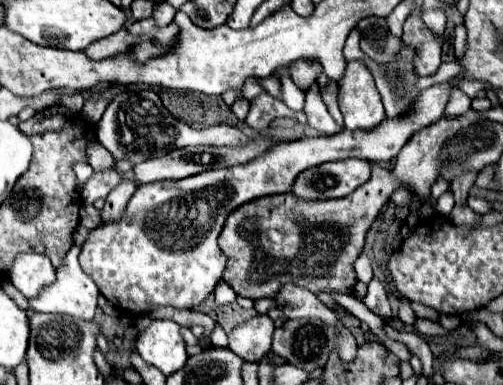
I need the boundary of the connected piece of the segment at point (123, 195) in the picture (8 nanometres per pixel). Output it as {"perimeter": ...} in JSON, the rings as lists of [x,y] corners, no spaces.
{"perimeter":[[[124,179],[114,191],[110,191],[110,195],[106,197],[106,205],[102,209],[102,223],[114,221],[124,213],[124,207],[130,201],[130,197],[134,195],[136,187],[138,185],[132,179]]]}

